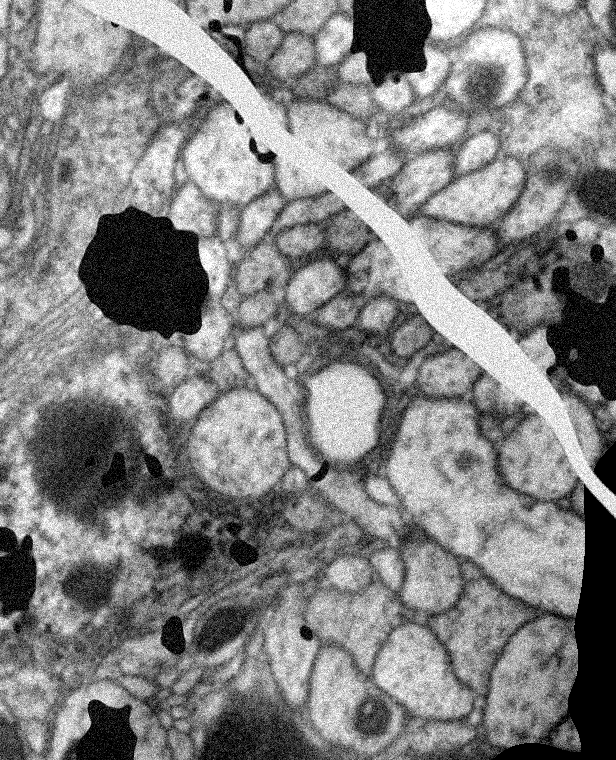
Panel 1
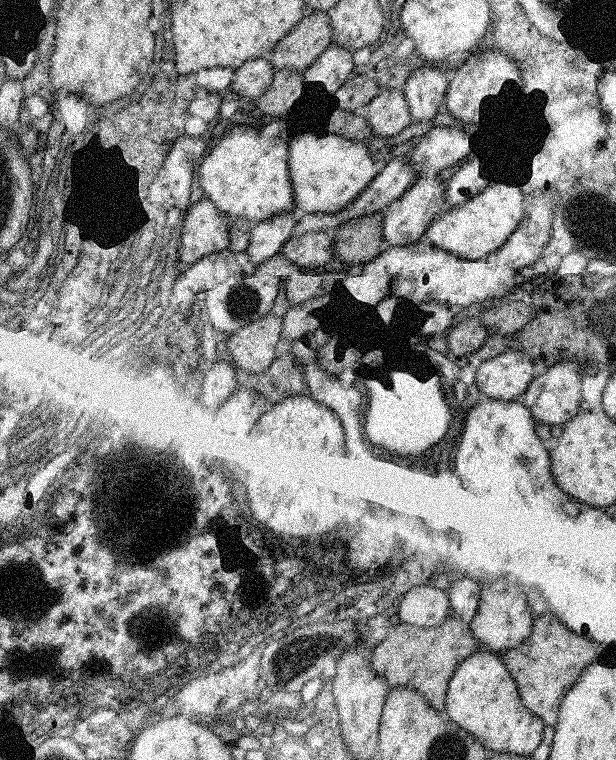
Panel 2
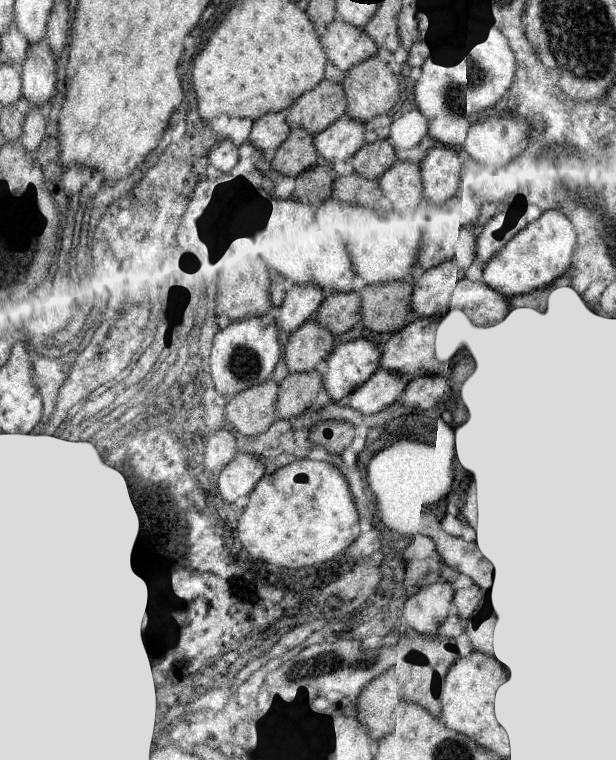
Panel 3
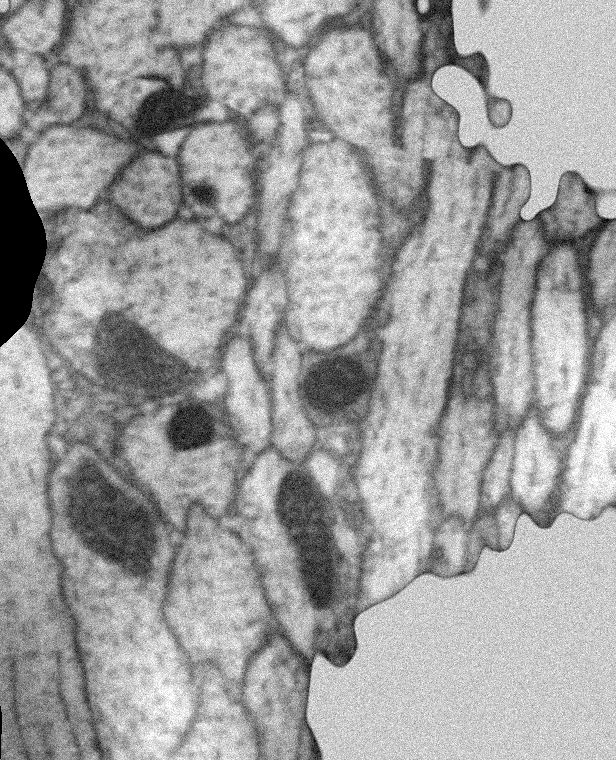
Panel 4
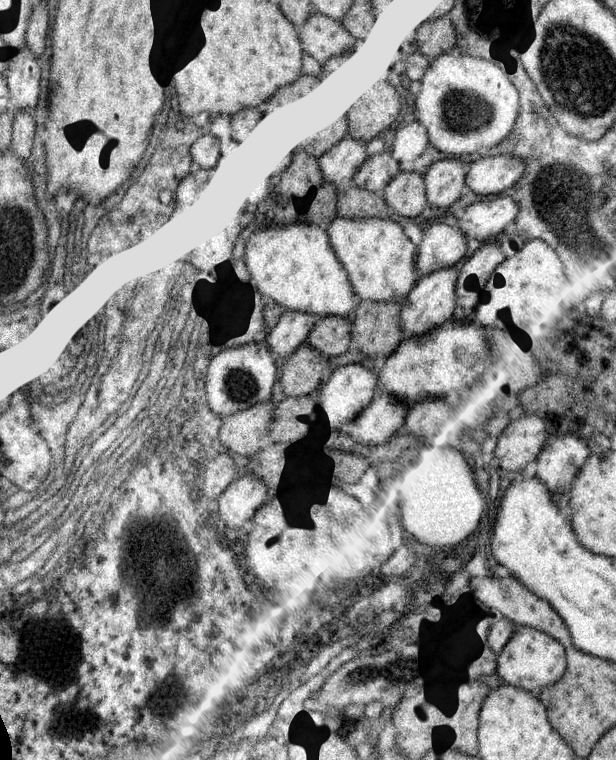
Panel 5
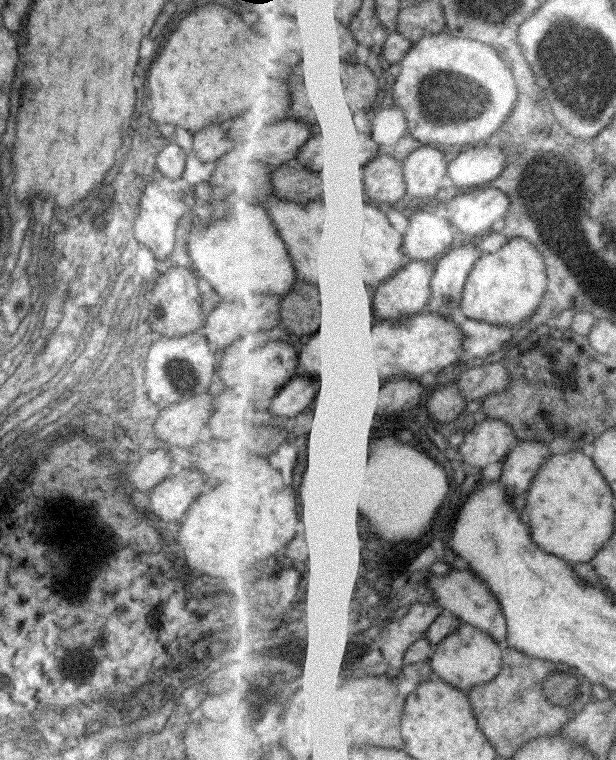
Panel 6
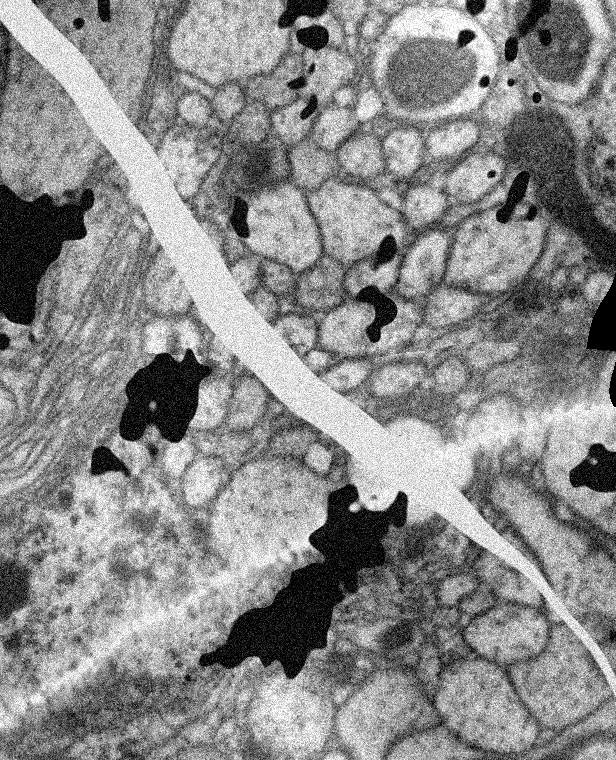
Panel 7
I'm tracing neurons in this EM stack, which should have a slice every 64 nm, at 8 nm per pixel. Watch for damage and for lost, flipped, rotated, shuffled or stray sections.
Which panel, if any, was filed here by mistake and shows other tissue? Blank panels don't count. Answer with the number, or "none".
4

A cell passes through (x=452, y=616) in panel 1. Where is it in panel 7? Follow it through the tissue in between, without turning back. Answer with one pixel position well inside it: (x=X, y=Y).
(x=562, y=688)

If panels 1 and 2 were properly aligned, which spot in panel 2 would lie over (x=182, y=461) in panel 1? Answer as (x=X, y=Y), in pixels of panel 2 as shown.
(x=241, y=500)

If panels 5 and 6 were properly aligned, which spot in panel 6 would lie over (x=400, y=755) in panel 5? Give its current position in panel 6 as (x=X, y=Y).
(x=292, y=740)

